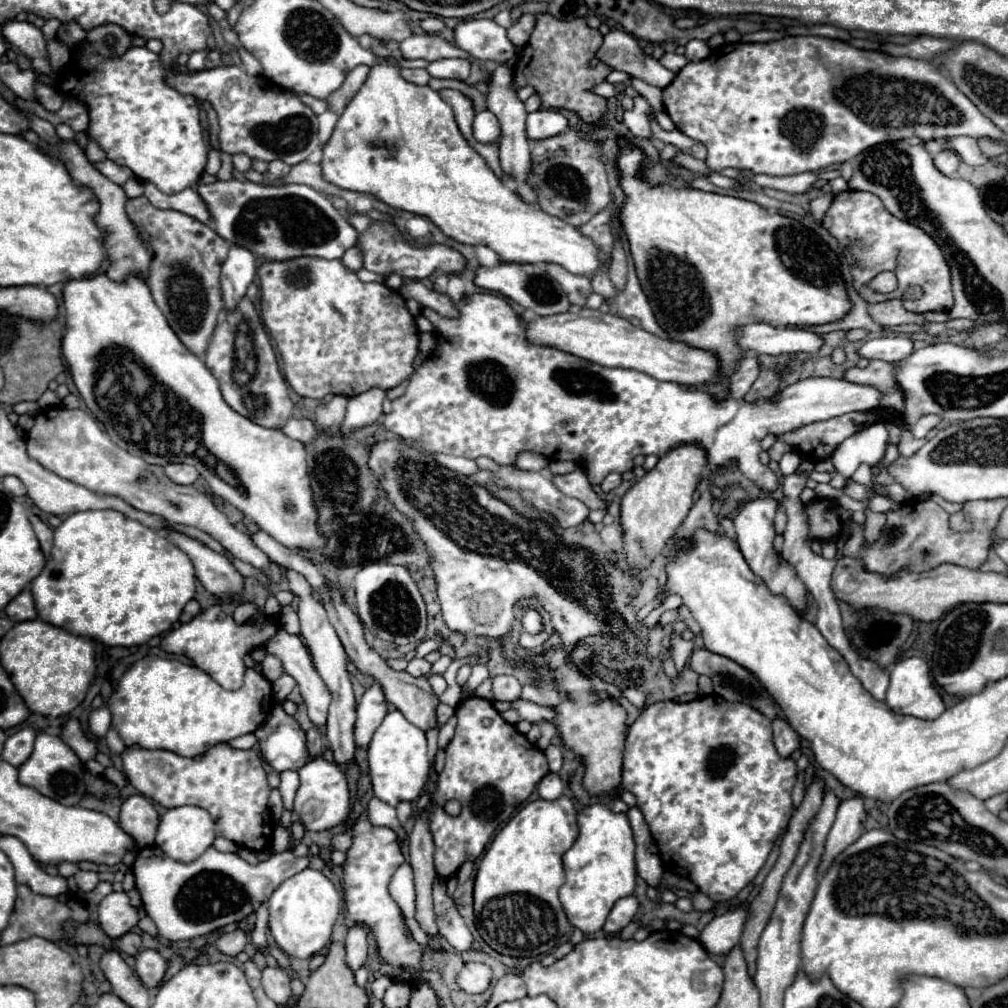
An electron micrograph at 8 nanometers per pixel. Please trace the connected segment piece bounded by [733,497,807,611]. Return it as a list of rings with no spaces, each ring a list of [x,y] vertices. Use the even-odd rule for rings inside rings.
[[[759,497],[759,499],[751,499],[751,501],[741,503],[737,513],[735,513],[735,517],[733,517],[733,525],[735,525],[735,531],[737,531],[737,545],[739,545],[745,561],[749,563],[749,567],[759,577],[763,577],[763,581],[767,583],[771,593],[785,595],[791,601],[791,605],[797,611],[801,611],[807,605],[807,599],[805,599],[807,597],[807,589],[797,579],[795,569],[791,565],[781,565],[779,563],[779,555],[773,551],[773,539],[775,539],[773,521],[775,521],[779,505],[781,503],[777,499],[773,499],[773,497]]]

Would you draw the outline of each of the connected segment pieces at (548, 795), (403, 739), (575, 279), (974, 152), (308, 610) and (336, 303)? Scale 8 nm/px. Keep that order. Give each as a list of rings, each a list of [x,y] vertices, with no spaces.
[[[547,773],[541,783],[537,785],[537,791],[541,795],[541,799],[547,799],[547,801],[553,801],[557,797],[563,795],[563,783],[561,783],[561,777],[557,773]]]
[[[389,711],[385,715],[383,723],[377,727],[373,735],[367,757],[373,793],[377,799],[395,807],[399,801],[415,801],[421,795],[429,773],[427,739],[425,731],[409,723],[401,711]]]
[[[547,263],[547,273],[563,287],[565,295],[571,297],[569,303],[571,305],[579,305],[583,307],[587,297],[593,293],[591,289],[591,279],[589,277],[581,277],[581,275],[573,275],[567,269],[561,269],[561,265],[549,265]]]
[[[951,137],[949,147],[967,163],[967,165],[983,165],[987,157],[979,151],[977,139],[973,137]]]
[[[285,569],[285,577],[291,585],[291,593],[295,593],[299,597],[299,623],[301,623],[301,637],[303,643],[307,645],[313,663],[317,665],[317,673],[321,675],[321,679],[325,681],[329,693],[331,693],[331,705],[329,705],[329,715],[327,715],[327,739],[335,757],[337,767],[347,773],[349,767],[355,761],[355,743],[353,743],[353,727],[355,727],[355,719],[357,719],[357,705],[355,705],[355,695],[353,695],[353,687],[351,687],[351,679],[349,679],[349,671],[347,671],[347,653],[333,629],[333,625],[327,619],[327,613],[323,609],[323,605],[311,595],[313,589],[309,587],[309,583],[305,581],[303,575]]]
[[[293,257],[293,261],[263,261],[259,271],[259,283],[261,283],[261,319],[265,329],[269,329],[269,335],[277,343],[277,349],[283,359],[283,373],[287,383],[303,397],[313,397],[313,399],[323,399],[325,395],[345,395],[353,397],[359,393],[369,391],[371,387],[381,387],[381,389],[391,389],[397,387],[405,377],[413,373],[413,359],[417,355],[417,343],[419,343],[419,329],[415,325],[413,315],[409,313],[405,299],[401,297],[399,291],[389,289],[385,283],[363,283],[353,271],[345,269],[341,261],[329,261],[321,257]]]

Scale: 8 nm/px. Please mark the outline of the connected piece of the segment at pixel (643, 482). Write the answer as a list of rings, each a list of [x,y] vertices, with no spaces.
[[[681,443],[667,451],[655,469],[645,473],[621,499],[621,527],[623,527],[623,555],[627,569],[639,577],[639,571],[649,567],[651,561],[665,549],[667,541],[675,535],[675,529],[687,517],[693,505],[693,493],[703,477],[703,469],[709,465],[705,449],[693,443]]]

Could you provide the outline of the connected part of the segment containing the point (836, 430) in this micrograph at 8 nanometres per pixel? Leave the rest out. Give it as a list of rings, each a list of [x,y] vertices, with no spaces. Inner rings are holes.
[[[865,411],[865,413],[847,413],[847,415],[841,415],[839,419],[829,419],[829,421],[821,421],[821,423],[809,423],[809,425],[803,425],[795,431],[789,431],[789,433],[783,433],[783,435],[777,435],[779,441],[787,443],[793,447],[793,451],[805,459],[805,461],[811,461],[811,463],[819,463],[819,461],[825,461],[833,455],[833,451],[851,435],[855,435],[857,431],[877,423],[877,421],[891,421],[891,423],[897,423],[897,425],[903,425],[903,415],[899,413],[889,413],[889,411]]]

